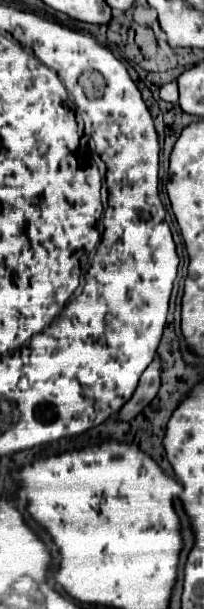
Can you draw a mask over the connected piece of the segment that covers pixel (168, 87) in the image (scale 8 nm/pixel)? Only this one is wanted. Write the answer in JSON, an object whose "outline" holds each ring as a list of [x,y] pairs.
{"outline":[[[176,82],[164,84],[160,88],[160,98],[166,100],[166,102],[178,102],[178,86],[176,86]]]}

